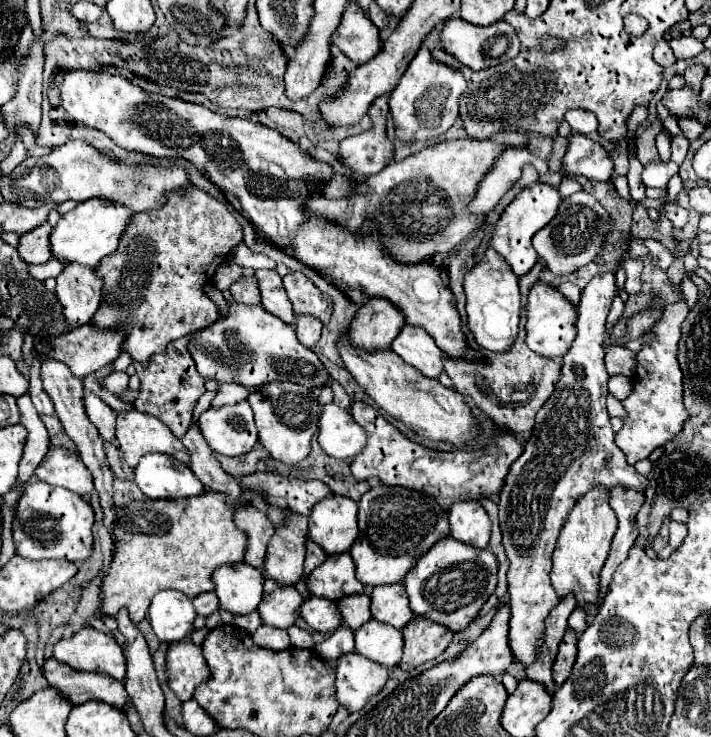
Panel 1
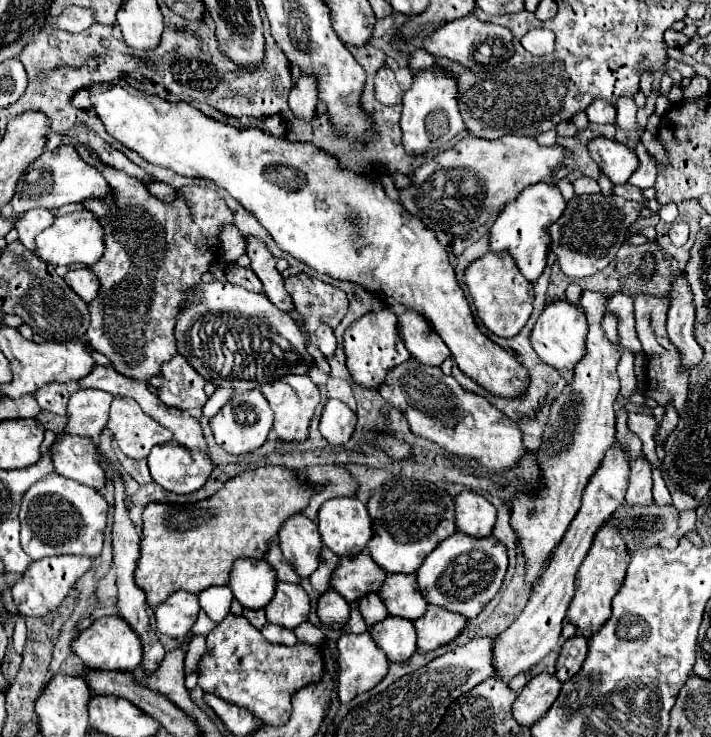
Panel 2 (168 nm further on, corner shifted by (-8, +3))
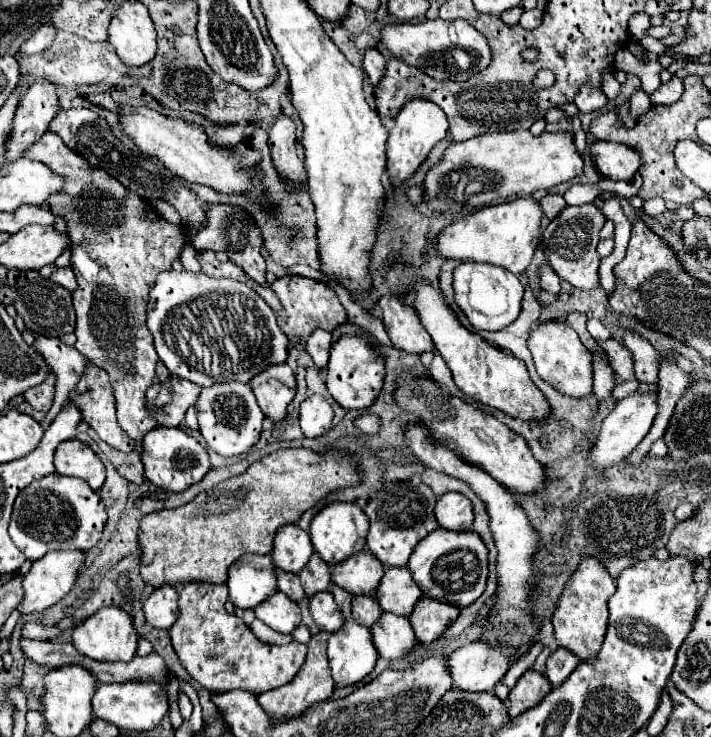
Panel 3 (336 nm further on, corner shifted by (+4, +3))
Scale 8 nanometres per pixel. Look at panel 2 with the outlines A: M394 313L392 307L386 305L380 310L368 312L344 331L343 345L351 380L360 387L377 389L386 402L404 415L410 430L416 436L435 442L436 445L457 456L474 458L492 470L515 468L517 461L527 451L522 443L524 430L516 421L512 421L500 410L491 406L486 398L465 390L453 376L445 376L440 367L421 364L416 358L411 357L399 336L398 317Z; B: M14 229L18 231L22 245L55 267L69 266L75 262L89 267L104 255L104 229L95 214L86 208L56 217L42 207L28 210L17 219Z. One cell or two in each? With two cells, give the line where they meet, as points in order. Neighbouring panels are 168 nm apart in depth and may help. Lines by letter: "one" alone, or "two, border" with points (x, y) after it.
A: two, border (411, 357), (391, 368), (377, 388)
B: two, border (55, 217), (35, 238), (35, 250)

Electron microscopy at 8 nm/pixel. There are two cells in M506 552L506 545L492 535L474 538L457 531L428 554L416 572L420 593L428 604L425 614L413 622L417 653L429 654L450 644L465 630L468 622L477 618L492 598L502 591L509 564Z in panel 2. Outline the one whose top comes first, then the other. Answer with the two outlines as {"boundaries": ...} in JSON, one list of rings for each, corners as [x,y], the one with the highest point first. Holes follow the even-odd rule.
{"boundaries":[[[[460,531],[445,538],[425,558],[416,572],[416,581],[422,598],[428,605],[440,606],[450,612],[462,614],[473,621],[497,593],[502,591],[508,568],[506,545],[494,536],[474,538]]],[[[432,604],[428,605],[425,614],[413,623],[419,654],[429,654],[450,644],[468,625],[467,619],[462,614],[450,612]]]]}

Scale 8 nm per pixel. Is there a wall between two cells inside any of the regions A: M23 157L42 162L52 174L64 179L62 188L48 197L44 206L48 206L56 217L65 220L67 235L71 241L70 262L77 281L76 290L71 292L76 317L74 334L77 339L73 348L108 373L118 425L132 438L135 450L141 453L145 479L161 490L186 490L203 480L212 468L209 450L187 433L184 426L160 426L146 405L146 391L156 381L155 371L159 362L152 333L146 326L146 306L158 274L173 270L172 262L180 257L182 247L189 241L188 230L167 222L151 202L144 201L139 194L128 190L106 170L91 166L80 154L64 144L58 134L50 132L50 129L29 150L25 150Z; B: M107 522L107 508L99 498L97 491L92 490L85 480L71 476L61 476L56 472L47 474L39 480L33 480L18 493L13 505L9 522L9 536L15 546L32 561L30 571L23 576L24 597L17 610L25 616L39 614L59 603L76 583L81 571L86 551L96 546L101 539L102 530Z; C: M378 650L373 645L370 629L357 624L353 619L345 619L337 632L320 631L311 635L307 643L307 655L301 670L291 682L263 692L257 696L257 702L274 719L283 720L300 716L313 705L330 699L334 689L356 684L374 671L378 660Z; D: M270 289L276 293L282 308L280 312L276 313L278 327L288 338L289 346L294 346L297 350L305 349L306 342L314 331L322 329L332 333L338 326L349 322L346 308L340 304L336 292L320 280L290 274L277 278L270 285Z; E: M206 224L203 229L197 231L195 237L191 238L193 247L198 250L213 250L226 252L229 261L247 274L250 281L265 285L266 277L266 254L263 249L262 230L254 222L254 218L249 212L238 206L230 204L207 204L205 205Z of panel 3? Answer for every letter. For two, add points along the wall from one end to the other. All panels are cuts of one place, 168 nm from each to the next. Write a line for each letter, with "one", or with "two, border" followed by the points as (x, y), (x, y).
A: two, border (158, 424), (143, 437), (140, 451)
B: two, border (84, 553), (74, 549), (51, 550), (37, 558), (33, 563)
C: two, border (331, 633), (327, 639), (326, 654), (328, 668), (335, 687)
D: one
E: one

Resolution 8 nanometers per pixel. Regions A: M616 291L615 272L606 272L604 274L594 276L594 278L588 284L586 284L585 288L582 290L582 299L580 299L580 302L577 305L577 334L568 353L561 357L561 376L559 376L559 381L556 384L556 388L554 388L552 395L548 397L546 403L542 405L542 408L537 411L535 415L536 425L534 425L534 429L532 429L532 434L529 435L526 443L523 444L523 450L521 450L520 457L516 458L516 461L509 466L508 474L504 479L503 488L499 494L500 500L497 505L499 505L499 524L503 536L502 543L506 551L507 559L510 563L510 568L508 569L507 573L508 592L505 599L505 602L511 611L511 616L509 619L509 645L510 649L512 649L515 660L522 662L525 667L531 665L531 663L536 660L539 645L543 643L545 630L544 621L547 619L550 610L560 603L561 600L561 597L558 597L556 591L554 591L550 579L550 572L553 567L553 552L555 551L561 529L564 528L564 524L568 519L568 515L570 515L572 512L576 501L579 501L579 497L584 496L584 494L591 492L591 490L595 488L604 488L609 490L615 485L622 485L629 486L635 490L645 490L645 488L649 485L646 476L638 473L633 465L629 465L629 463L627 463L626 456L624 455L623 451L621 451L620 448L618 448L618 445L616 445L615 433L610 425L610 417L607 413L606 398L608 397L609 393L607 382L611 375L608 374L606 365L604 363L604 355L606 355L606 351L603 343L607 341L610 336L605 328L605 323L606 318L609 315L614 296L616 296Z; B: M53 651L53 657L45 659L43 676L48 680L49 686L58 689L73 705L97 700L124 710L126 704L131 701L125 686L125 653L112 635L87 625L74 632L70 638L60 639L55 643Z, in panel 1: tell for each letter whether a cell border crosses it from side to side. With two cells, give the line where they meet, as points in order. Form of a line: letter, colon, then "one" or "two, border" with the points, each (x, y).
A: one
B: two, border (53, 657), (77, 670), (104, 672), (117, 679), (124, 680)

